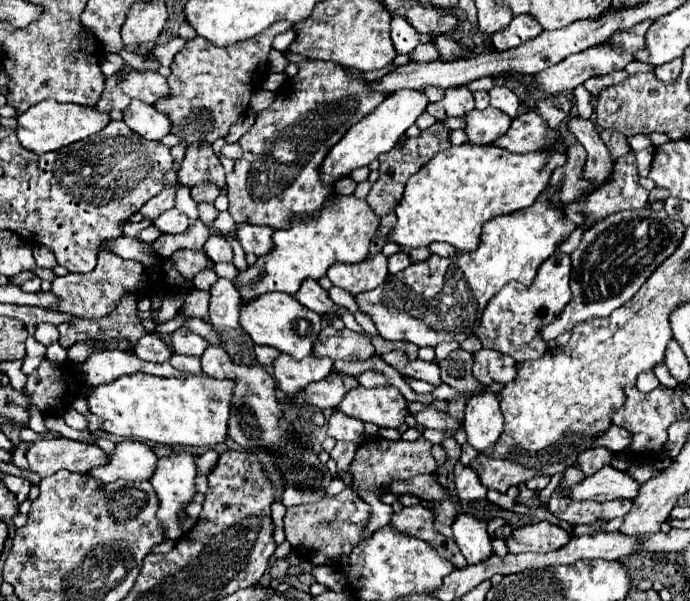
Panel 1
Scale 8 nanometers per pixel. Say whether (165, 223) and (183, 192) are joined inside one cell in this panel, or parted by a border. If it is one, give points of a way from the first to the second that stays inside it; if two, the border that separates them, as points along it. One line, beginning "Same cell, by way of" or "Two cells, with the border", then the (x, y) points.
Two cells, with the border (174, 207), (180, 210), (180, 212), (186, 214), (190, 226)

